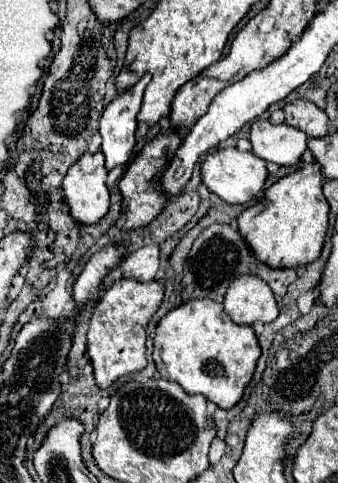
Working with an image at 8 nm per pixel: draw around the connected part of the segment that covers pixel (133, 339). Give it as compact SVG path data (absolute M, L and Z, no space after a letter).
M120 279L104 291L94 307L86 335L86 355L94 367L94 379L100 389L108 389L116 379L146 367L146 325L160 307L162 297L164 287L158 281L140 283Z

